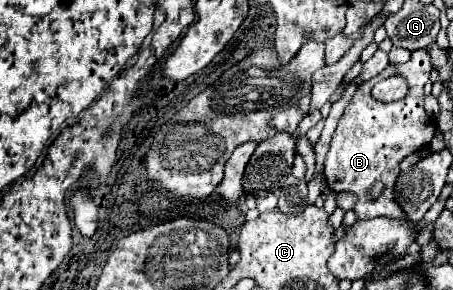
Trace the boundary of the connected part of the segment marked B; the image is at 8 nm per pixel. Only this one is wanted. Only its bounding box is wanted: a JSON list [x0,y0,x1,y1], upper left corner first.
[325,50,437,220]

